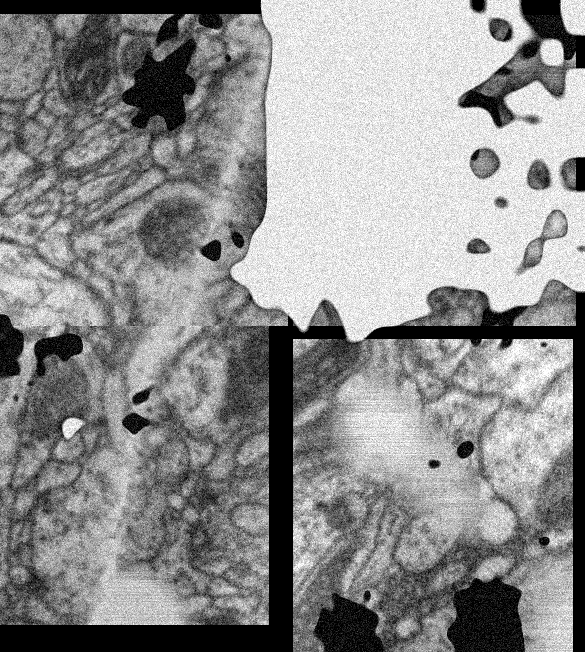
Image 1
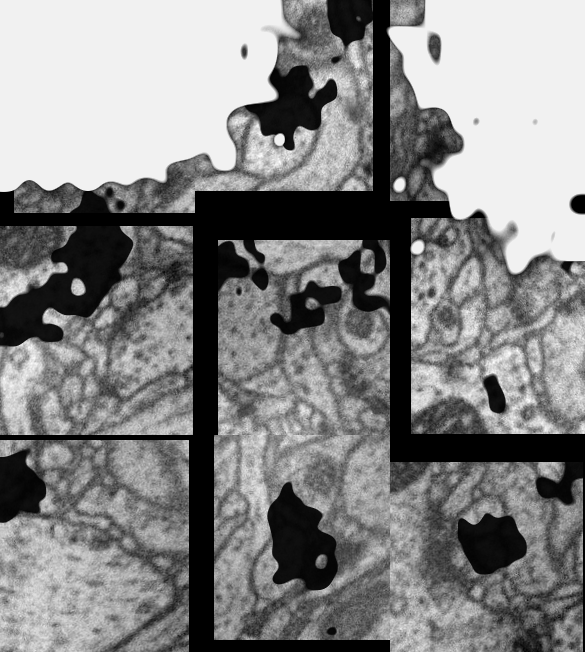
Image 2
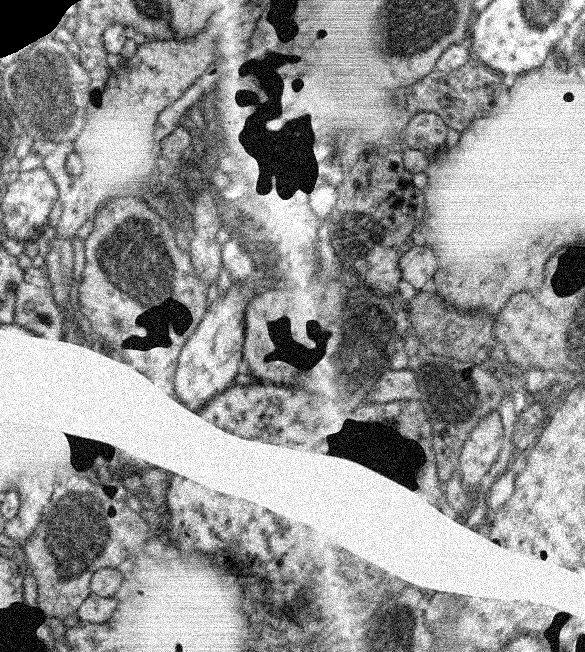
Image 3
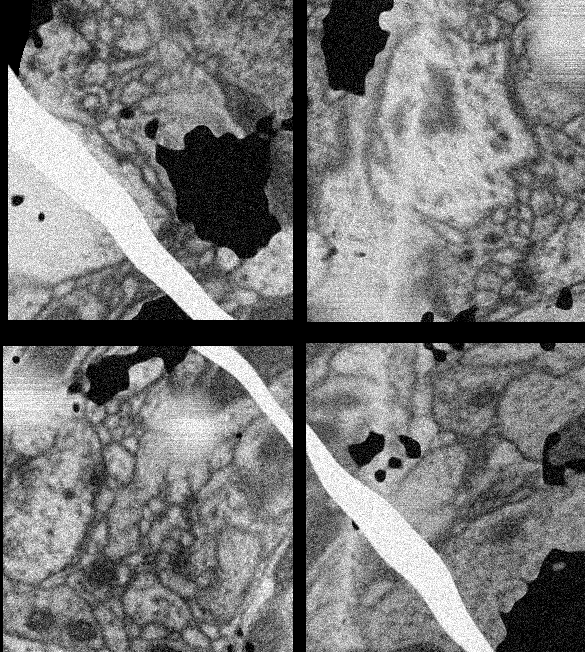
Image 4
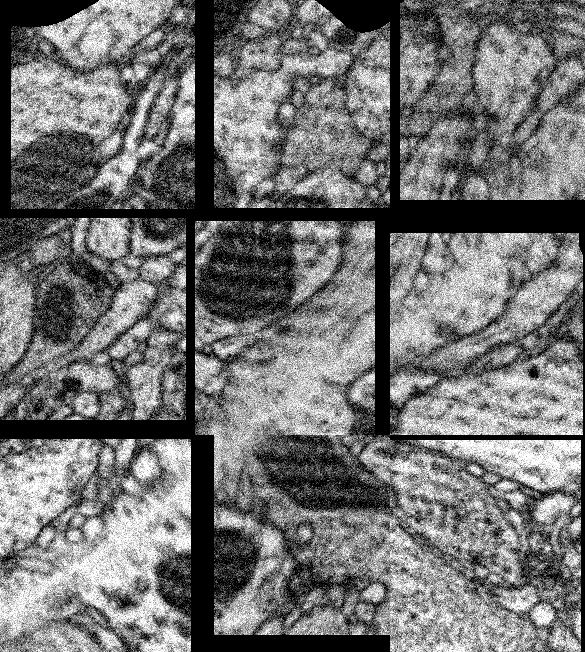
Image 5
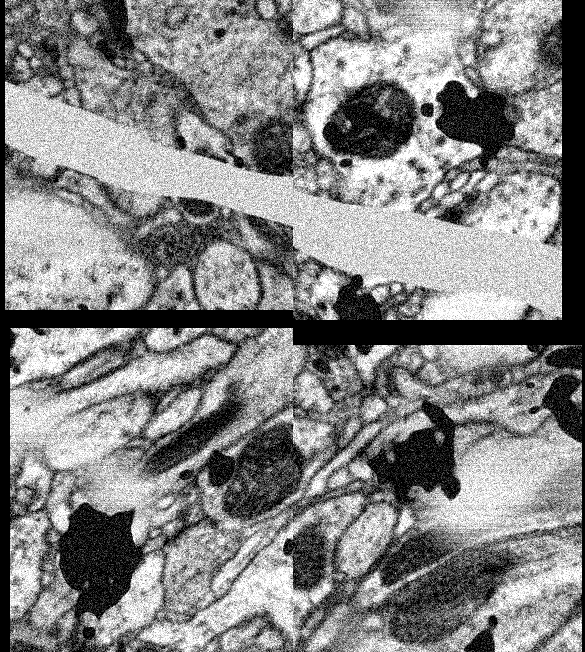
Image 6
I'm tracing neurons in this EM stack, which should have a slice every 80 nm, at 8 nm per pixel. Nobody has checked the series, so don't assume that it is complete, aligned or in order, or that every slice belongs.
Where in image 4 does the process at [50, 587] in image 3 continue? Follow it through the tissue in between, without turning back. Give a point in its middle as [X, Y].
[58, 352]

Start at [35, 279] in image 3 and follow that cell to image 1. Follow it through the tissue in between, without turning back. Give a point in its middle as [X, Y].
[55, 247]

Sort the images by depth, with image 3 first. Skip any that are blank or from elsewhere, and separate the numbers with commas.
3, 1, 4, 2, 6, 5

